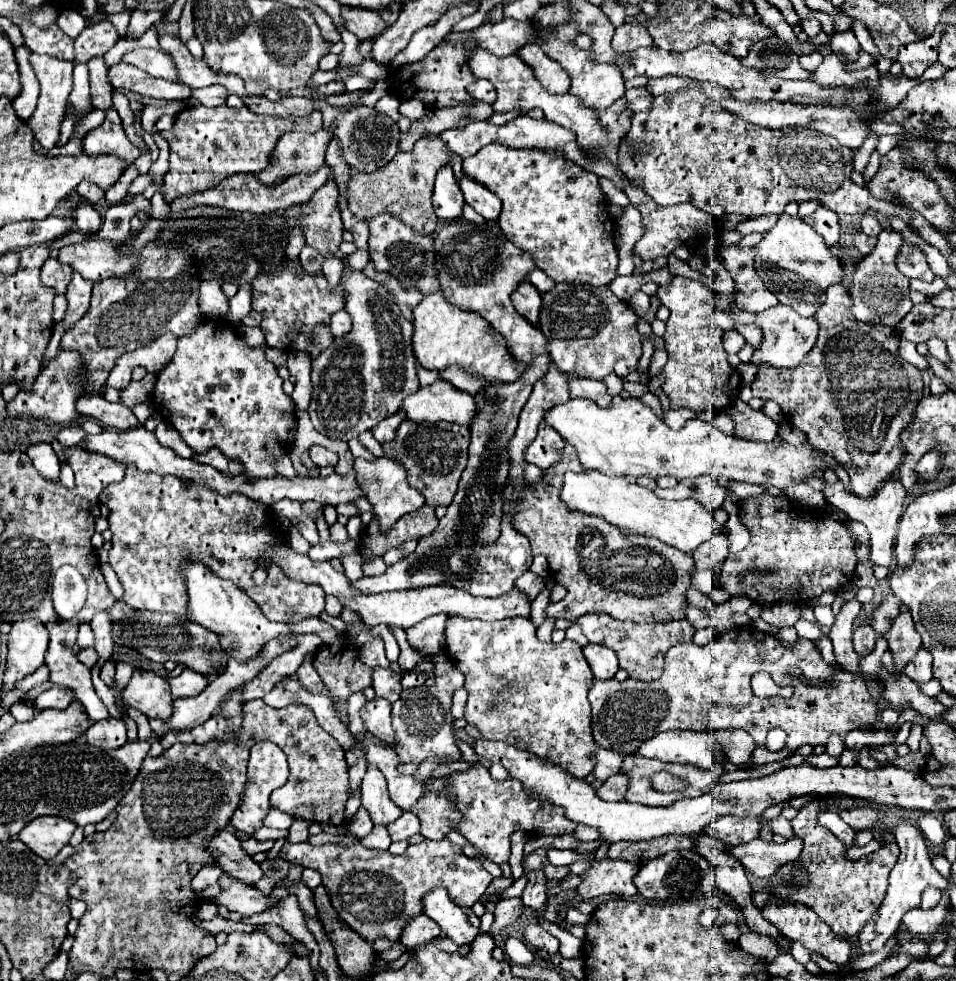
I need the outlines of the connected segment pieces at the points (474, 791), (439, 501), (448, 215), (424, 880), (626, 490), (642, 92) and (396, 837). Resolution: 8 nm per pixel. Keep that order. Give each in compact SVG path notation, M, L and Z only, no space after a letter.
M472 766L466 772L454 772L444 776L446 780L446 796L452 798L454 806L460 810L462 818L452 828L460 832L470 844L482 846L488 858L496 864L508 862L508 844L510 836L516 830L532 832L532 834L546 834L546 836L562 836L572 834L576 828L576 822L570 822L564 812L556 806L542 804L536 798L530 798L526 790L522 790L522 784L514 778L508 780L494 780L490 772L484 766Z
M408 422L408 426L410 430L406 432L406 438L400 444L396 444L396 440L382 444L384 456L396 460L406 468L408 484L426 498L428 506L448 506L452 502L452 496L456 494L458 480L466 468L470 430L466 426L450 422L416 426Z
M444 166L436 176L432 204L438 220L442 222L454 222L460 220L462 216L462 208L466 202L464 196L460 194L460 186L456 184L450 166Z
M448 838L440 842L428 840L410 844L402 856L370 850L360 842L352 846L312 846L308 842L290 844L286 840L282 846L282 856L292 864L314 868L322 874L322 886L326 888L338 916L376 952L392 948L392 944L400 938L406 920L422 912L420 900L432 888L444 886L456 904L470 908L476 900L482 898L494 880L494 876L482 866L480 860L456 854Z
M600 470L566 472L560 498L570 510L604 518L626 534L654 536L682 552L692 552L702 542L710 540L714 534L726 532L726 528L716 524L712 514L696 500L662 500L652 490L638 486L634 478L608 476Z
M630 88L630 90L626 90L624 100L626 100L626 108L628 108L632 114L638 114L638 112L650 110L652 94L650 94L646 88Z
M403 812L402 818L390 824L387 829L392 842L408 842L410 836L420 833L420 822L413 813Z

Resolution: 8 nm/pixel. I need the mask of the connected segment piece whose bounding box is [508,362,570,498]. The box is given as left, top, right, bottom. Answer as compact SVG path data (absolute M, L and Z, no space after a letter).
M550 362L550 364L548 364L548 372L534 384L534 392L530 394L526 406L522 408L516 434L514 434L512 442L508 444L508 452L510 452L510 460L512 460L512 466L510 466L509 469L509 475L510 478L512 478L512 488L514 488L512 496L516 498L520 498L520 494L524 492L524 484L520 482L520 480L524 478L524 466L526 466L526 462L524 462L524 450L534 442L536 430L538 430L538 424L542 422L544 412L546 412L548 408L552 408L552 406L556 406L556 404L562 404L562 402L566 402L566 400L570 398L570 394L568 394L568 382L570 382L570 378L568 378L564 372L560 372L560 370L554 366L554 362Z

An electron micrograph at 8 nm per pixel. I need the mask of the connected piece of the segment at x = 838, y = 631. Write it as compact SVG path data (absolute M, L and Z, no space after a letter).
M858 600L846 602L836 616L836 622L830 628L830 640L834 642L834 654L839 663L844 664L846 660L846 670L854 673L860 657L852 648L852 628L854 628L854 618L860 614L862 604Z

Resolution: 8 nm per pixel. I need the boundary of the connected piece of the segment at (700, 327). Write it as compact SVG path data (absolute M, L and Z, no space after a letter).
M676 276L670 284L658 288L660 302L670 310L666 322L666 352L668 362L662 368L662 390L670 398L670 408L688 408L694 412L704 412L710 408L724 408L738 398L740 374L726 360L722 348L722 330L714 324L714 298L710 290L690 278Z

